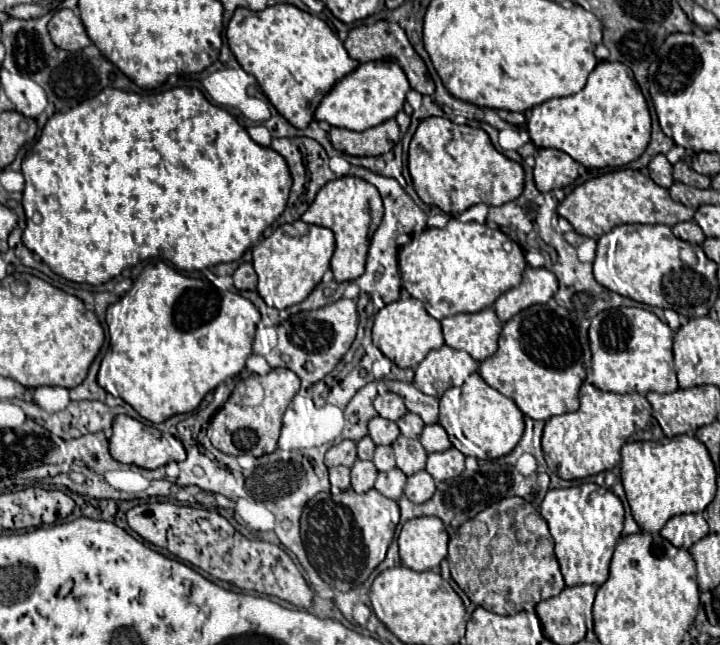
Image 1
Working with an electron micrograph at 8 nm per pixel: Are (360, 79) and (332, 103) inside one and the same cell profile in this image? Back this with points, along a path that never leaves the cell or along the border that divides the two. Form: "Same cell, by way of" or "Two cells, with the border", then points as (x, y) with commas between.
Same cell, by way of (331, 101)

